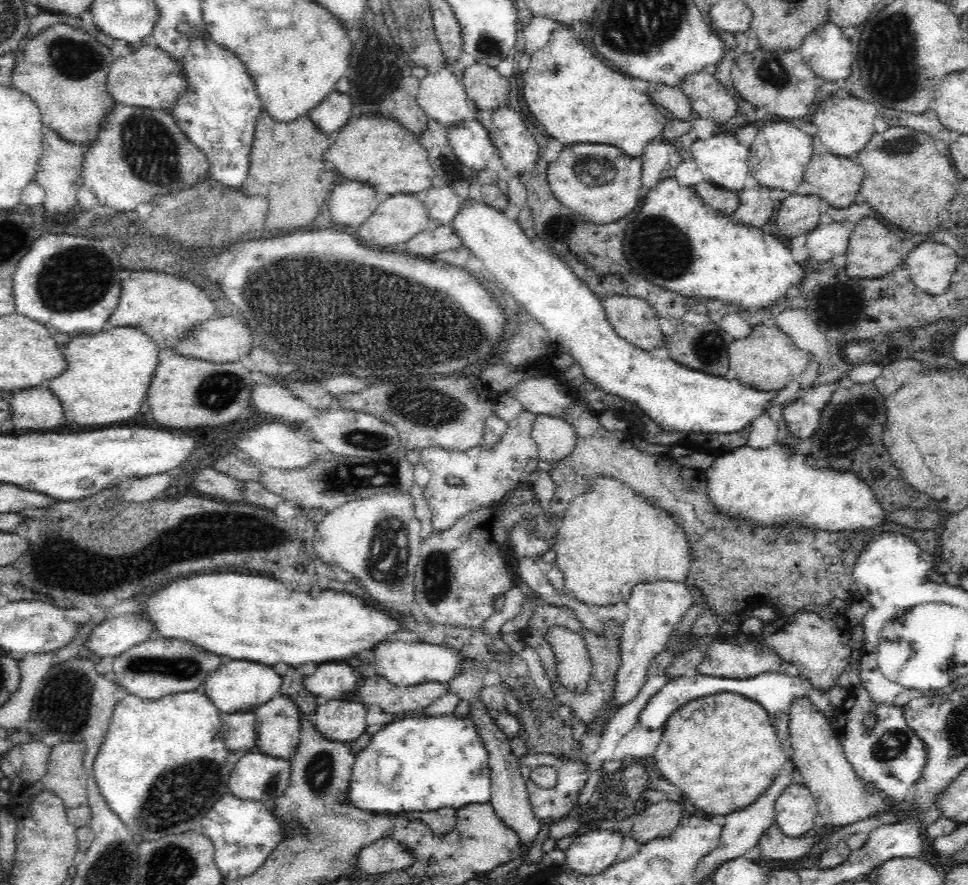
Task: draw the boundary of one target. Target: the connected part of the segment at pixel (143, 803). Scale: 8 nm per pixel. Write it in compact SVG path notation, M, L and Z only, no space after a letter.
M202 689L146 699L127 694L116 703L109 728L93 762L93 777L102 796L125 823L129 832L140 834L144 841L194 831L203 834L201 820L229 792L227 782L232 767L226 761L230 751L218 737L221 729L219 710Z

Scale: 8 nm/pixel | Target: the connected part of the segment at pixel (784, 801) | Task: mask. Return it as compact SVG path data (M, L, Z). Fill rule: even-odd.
M801 783L784 787L775 802L775 823L790 838L802 836L816 820L817 806L812 793Z

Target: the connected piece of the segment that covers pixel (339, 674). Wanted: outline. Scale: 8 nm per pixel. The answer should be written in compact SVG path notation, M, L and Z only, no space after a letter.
M322 664L312 676L305 676L304 686L313 695L324 696L326 700L345 700L346 694L357 688L356 679L352 668L346 664Z

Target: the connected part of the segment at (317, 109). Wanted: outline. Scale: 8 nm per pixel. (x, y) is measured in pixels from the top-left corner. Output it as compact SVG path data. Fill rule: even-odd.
M334 90L310 110L308 115L318 130L332 138L348 122L352 115L351 108L350 96Z

